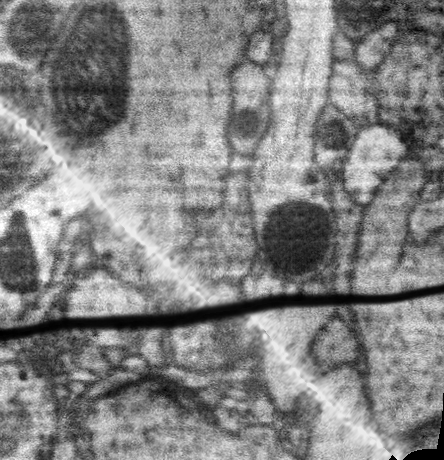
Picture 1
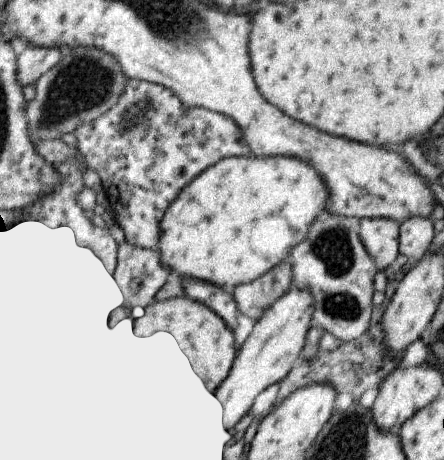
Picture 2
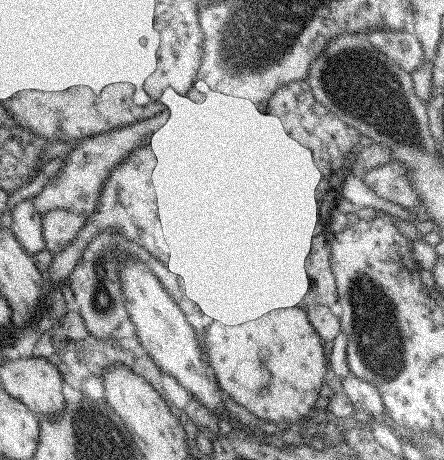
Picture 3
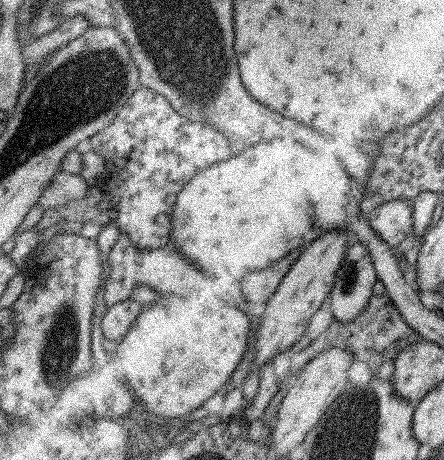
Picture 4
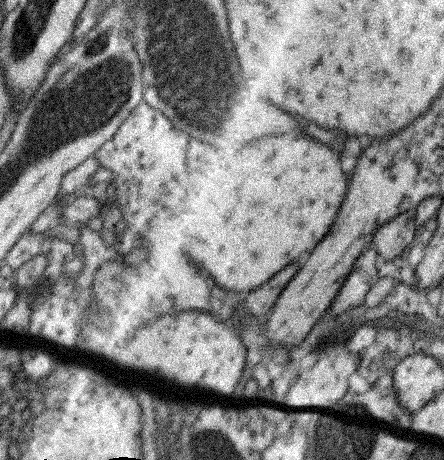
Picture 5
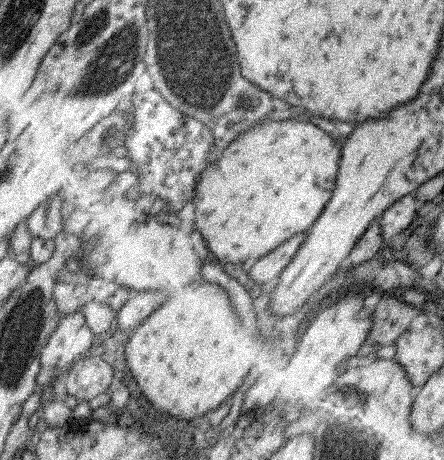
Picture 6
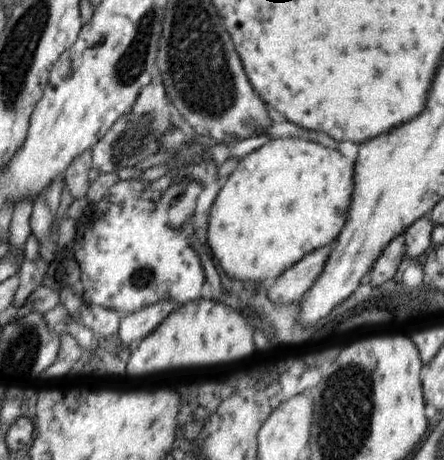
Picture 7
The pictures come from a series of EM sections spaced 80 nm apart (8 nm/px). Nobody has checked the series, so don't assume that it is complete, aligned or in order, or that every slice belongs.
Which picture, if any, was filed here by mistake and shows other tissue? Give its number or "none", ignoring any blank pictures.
1

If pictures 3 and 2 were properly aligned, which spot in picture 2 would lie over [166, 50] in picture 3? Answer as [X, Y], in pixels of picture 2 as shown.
[277, 50]

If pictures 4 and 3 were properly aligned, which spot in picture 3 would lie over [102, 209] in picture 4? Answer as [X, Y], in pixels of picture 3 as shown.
[336, 204]

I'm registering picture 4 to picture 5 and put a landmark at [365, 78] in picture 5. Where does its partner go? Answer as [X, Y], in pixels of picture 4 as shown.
[360, 82]

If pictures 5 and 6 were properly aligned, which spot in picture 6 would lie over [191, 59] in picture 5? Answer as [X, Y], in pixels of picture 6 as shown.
[190, 38]

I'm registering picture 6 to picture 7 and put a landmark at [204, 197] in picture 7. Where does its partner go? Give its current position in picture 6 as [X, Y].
[196, 180]

